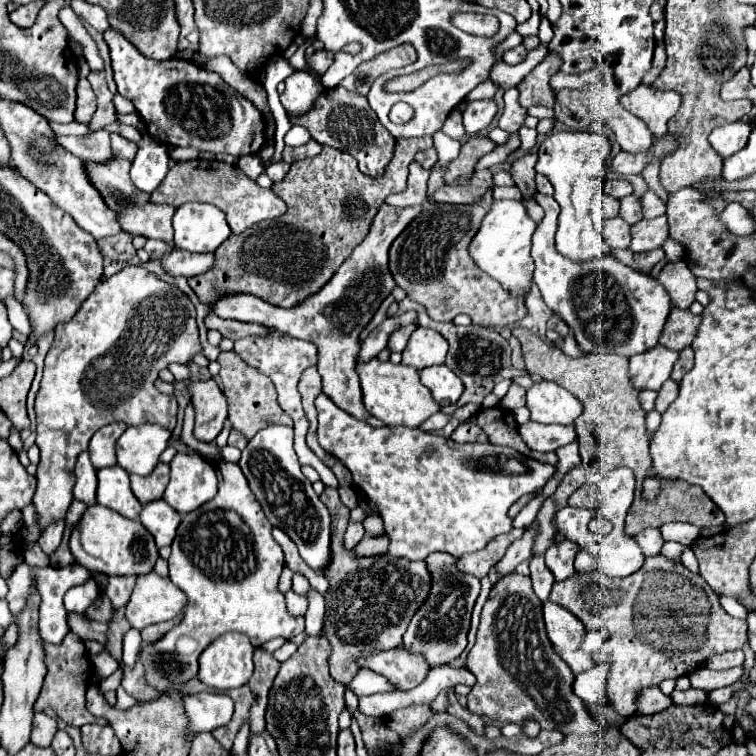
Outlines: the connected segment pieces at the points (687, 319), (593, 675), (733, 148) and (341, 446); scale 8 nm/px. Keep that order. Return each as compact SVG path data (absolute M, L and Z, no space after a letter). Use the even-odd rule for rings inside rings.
M673 308L667 318L667 324L665 324L665 330L663 330L659 343L677 352L683 350L685 346L693 342L695 328L699 326L699 322L701 322L701 316L693 316L689 310Z
M595 666L583 674L579 674L575 678L575 684L573 684L573 692L591 708L597 708L601 706L603 698L601 698L601 692L603 686L605 686L605 674L607 674L607 666Z
M733 122L729 126L719 126L711 132L711 146L717 150L717 154L725 160L731 158L735 152L739 152L751 134L751 126L745 122Z
M319 394L317 400L315 400L315 406L317 406L317 412L319 412L319 428L317 428L317 434L319 434L319 444L329 452L333 454L335 458L339 458L345 468L349 468L351 476L353 476L353 486L359 486L361 492L369 498L369 502L373 502L377 506L377 512L379 516L383 518L385 522L385 530L387 530L387 536L391 540L389 544L389 552L395 556L395 558L407 558L407 560L425 560L427 554L433 554L433 552L447 552L455 558L463 556L463 554L471 554L471 552L477 552L481 548L485 548L497 534L507 534L513 527L512 521L508 516L509 508L511 504L521 498L523 494L529 494L529 492L539 492L545 482L555 474L555 466L549 466L549 464L541 464L533 458L527 458L519 452L515 452L513 448L505 448L505 446L493 446L493 444L457 444L453 442L451 438L443 438L443 436L435 436L431 432L423 432L421 428L375 428L375 426L369 426L367 422L363 420L357 420L353 418L351 414L347 414L345 410L337 408L325 394Z

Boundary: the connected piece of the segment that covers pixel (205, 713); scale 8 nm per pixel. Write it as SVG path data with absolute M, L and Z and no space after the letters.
M201 692L183 694L183 708L187 716L187 736L197 736L201 732L213 732L225 726L233 716L233 702L226 693Z

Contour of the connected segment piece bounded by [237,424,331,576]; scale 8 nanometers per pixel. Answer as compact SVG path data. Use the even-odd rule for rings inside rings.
M275 424L259 430L247 444L237 462L249 482L249 488L257 496L267 520L283 530L299 548L301 558L313 568L315 574L323 576L323 570L331 564L331 520L329 510L323 506L311 482L301 474L297 454L293 450L293 428Z

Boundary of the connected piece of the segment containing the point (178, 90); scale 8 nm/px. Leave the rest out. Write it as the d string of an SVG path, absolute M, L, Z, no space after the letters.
M107 28L103 34L115 72L117 90L131 100L143 118L147 132L163 144L191 146L213 154L227 152L233 156L255 154L265 140L263 114L247 98L225 86L219 74L205 70L195 62L155 62L137 52L137 48L117 30Z

